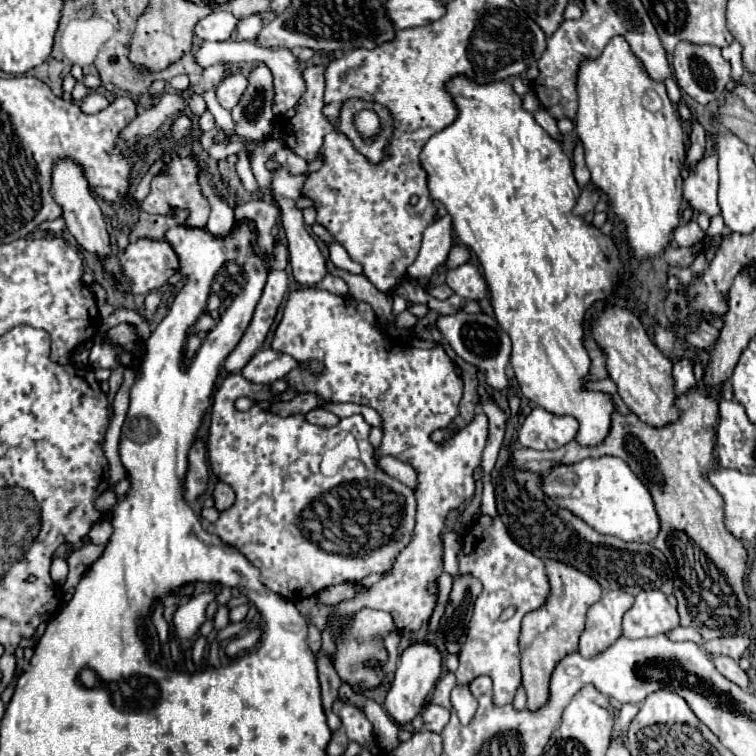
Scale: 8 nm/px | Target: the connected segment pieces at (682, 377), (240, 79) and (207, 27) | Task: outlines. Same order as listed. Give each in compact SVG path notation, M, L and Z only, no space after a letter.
M679 359L673 363L673 381L675 381L677 397L681 397L687 391L699 389L699 383L693 375L693 365L689 359Z
M231 73L223 79L223 83L217 87L217 99L219 99L219 105L223 109L233 109L241 95L243 95L243 89L247 89L247 77L243 77L241 73Z
M221 11L203 17L195 25L195 35L203 41L229 41L235 33L235 27L237 27L237 17L233 13Z

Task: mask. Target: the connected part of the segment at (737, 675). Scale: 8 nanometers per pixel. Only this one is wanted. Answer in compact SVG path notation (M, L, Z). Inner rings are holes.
M709 655L709 659L713 661L715 669L719 669L719 673L721 673L723 677L727 677L729 681L733 681L733 683L739 685L741 689L747 689L749 677L747 677L747 673L737 665L735 659L723 657L723 655Z

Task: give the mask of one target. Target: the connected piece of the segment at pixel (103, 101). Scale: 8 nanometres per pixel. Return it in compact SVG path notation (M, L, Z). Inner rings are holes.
M93 91L93 93L89 93L89 95L79 103L79 109L81 109L83 113L99 113L99 111L105 109L107 105L109 105L107 97L103 97L101 93Z

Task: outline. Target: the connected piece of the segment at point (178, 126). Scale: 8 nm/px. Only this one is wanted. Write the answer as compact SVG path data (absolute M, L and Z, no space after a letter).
M179 115L173 121L173 137L175 139L181 139L181 137L185 137L191 131L193 131L193 123L191 123L191 119L187 115Z

